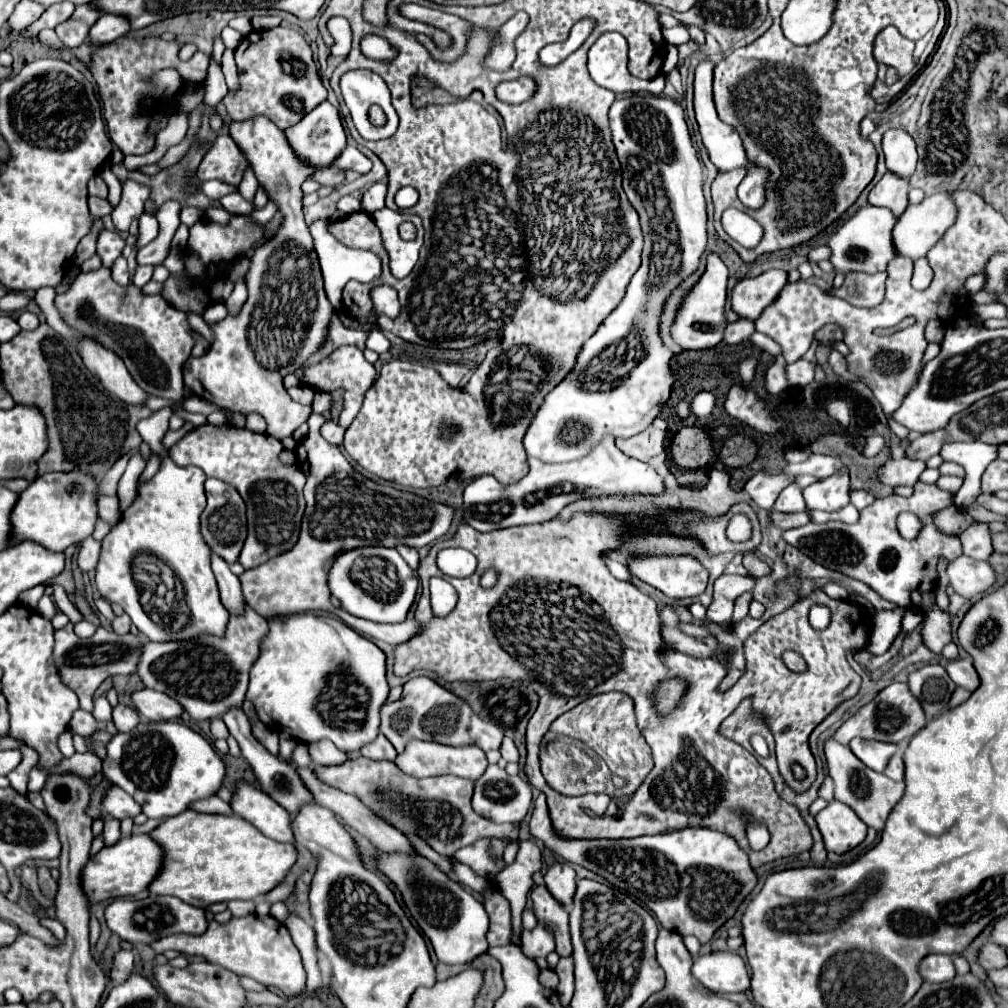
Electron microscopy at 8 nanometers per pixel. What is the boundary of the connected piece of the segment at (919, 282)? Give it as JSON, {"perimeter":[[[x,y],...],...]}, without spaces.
{"perimeter":[[[919,258],[919,260],[915,260],[913,280],[911,280],[913,288],[915,288],[915,290],[925,290],[925,288],[931,284],[931,280],[933,280],[933,270],[931,270],[927,258]]]}

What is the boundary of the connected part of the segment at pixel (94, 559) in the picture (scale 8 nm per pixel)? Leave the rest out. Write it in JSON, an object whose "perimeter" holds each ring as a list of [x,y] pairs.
{"perimeter":[[[49,472],[37,476],[27,490],[19,494],[19,500],[11,512],[11,524],[13,524],[13,542],[23,540],[37,540],[41,546],[53,552],[63,552],[71,544],[81,542],[79,550],[79,568],[83,572],[89,572],[99,562],[99,550],[101,544],[91,536],[95,522],[97,522],[97,478],[93,480],[91,474],[81,472]]]}

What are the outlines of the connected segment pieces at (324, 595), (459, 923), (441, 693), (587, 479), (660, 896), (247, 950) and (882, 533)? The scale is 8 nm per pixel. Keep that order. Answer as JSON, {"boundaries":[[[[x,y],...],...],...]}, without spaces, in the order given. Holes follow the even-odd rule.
{"boundaries":[[[[311,412],[307,418],[309,434],[295,450],[299,468],[307,476],[307,510],[297,544],[289,552],[241,574],[243,598],[263,618],[297,612],[333,612],[327,574],[335,556],[343,552],[361,546],[421,548],[447,534],[445,504],[421,498],[413,492],[397,490],[393,486],[377,484],[355,472],[341,450],[319,434],[323,422],[325,418],[321,414]]],[[[377,850],[375,868],[385,874],[401,892],[411,916],[431,940],[435,956],[443,964],[465,964],[487,952],[487,928],[489,918],[483,904],[467,892],[459,882],[451,880],[437,868],[435,862],[415,852],[383,852]]],[[[427,676],[411,678],[403,686],[403,696],[399,702],[381,708],[381,732],[391,740],[397,752],[403,752],[411,740],[433,740],[451,746],[477,744],[479,748],[499,750],[503,742],[503,730],[491,722],[483,722],[465,700],[439,686]]],[[[605,438],[579,462],[567,464],[545,464],[537,458],[529,458],[531,470],[517,484],[503,486],[491,474],[475,478],[463,492],[463,520],[479,532],[491,532],[521,524],[547,522],[559,514],[569,502],[583,496],[601,494],[659,494],[663,492],[663,480],[659,474],[635,458],[625,456],[615,448],[613,438]]],[[[541,793],[533,806],[529,832],[565,862],[579,864],[599,874],[615,888],[635,896],[635,900],[655,914],[663,928],[697,936],[701,944],[711,940],[713,932],[735,914],[737,906],[757,884],[749,858],[737,842],[707,828],[685,828],[663,836],[641,836],[631,840],[567,840],[555,832],[546,796]]],[[[249,914],[243,918],[231,918],[227,924],[211,920],[207,932],[201,936],[173,934],[153,942],[151,948],[157,954],[163,954],[165,950],[179,950],[185,956],[201,956],[207,962],[215,962],[239,976],[249,976],[259,984],[273,984],[281,988],[285,996],[305,994],[305,968],[301,964],[301,954],[295,948],[289,930],[273,916]]],[[[915,484],[915,492],[911,498],[903,496],[887,496],[881,500],[875,500],[873,506],[861,510],[861,518],[857,524],[843,524],[843,522],[825,522],[825,524],[807,524],[801,528],[785,530],[783,538],[799,548],[805,556],[815,560],[817,564],[837,570],[849,578],[855,578],[869,588],[873,588],[881,598],[893,602],[895,606],[901,608],[917,608],[923,612],[923,628],[921,628],[921,638],[923,644],[935,652],[941,654],[943,646],[951,642],[951,616],[941,610],[939,606],[933,606],[925,610],[923,606],[923,594],[933,592],[939,580],[937,574],[937,564],[941,558],[947,562],[953,562],[963,554],[961,540],[959,536],[951,536],[941,532],[933,524],[933,516],[949,506],[955,506],[955,494],[939,490],[935,484]],[[907,510],[907,512],[917,512],[921,518],[927,518],[925,530],[919,534],[917,540],[905,540],[897,532],[897,516]]]]}

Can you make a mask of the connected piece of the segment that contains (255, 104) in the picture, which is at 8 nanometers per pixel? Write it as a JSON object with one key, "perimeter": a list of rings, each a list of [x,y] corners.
{"perimeter":[[[277,26],[271,30],[247,34],[235,50],[235,62],[239,68],[241,90],[223,100],[229,116],[235,122],[267,116],[277,128],[285,130],[297,124],[307,112],[327,98],[327,90],[321,84],[311,56],[311,48],[295,30]]]}

